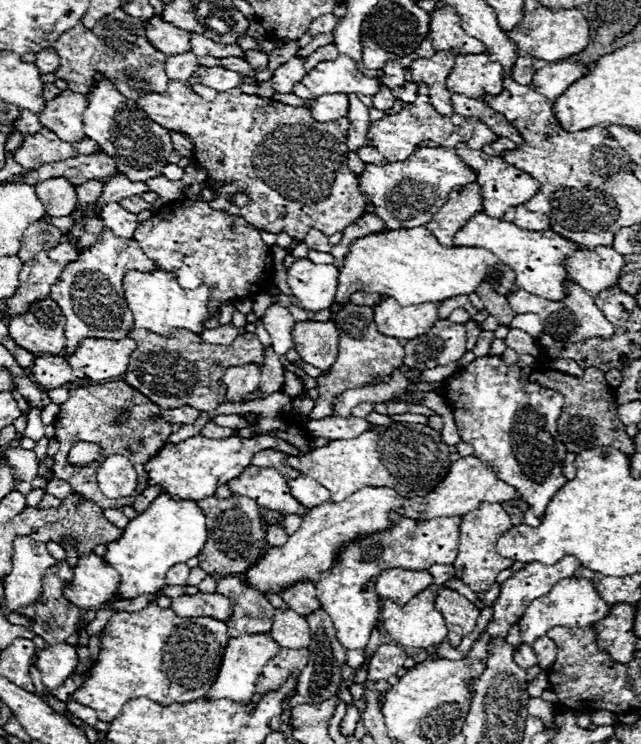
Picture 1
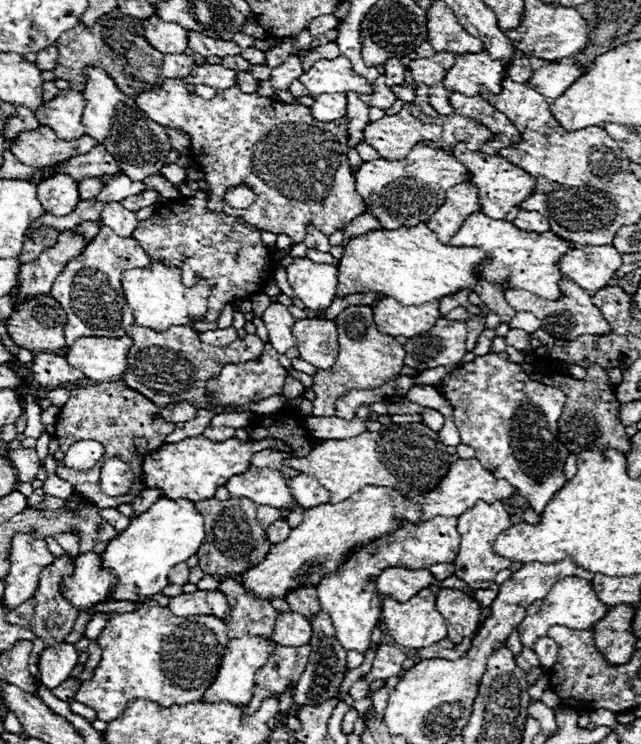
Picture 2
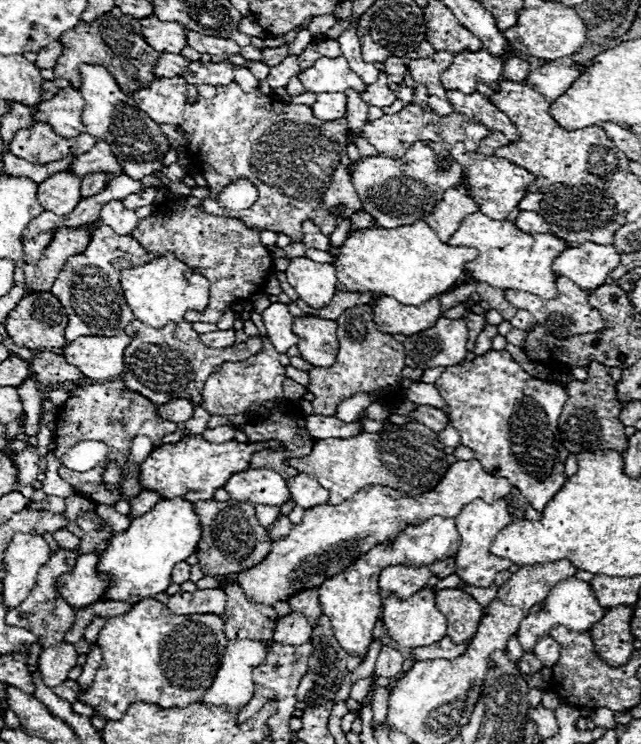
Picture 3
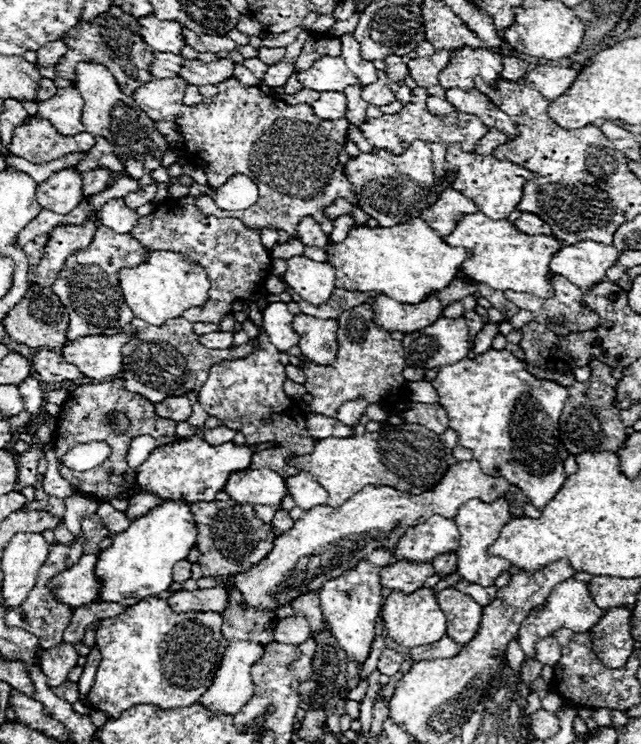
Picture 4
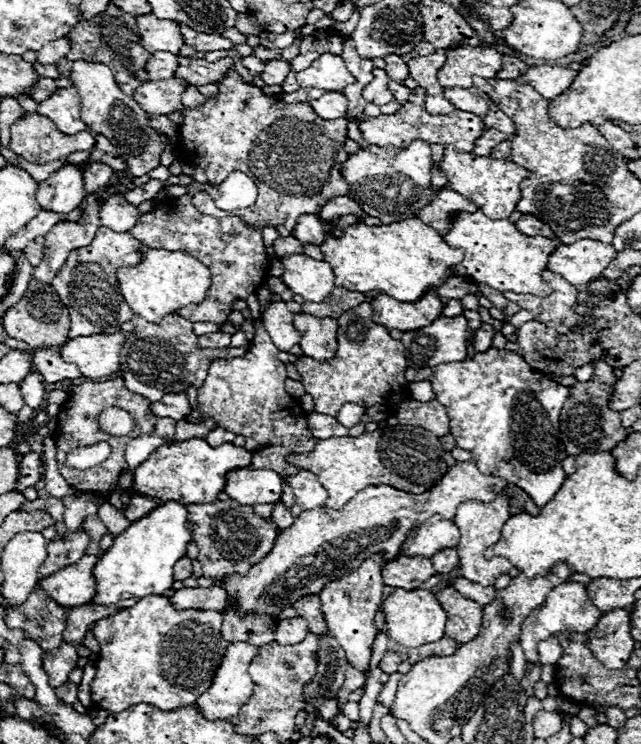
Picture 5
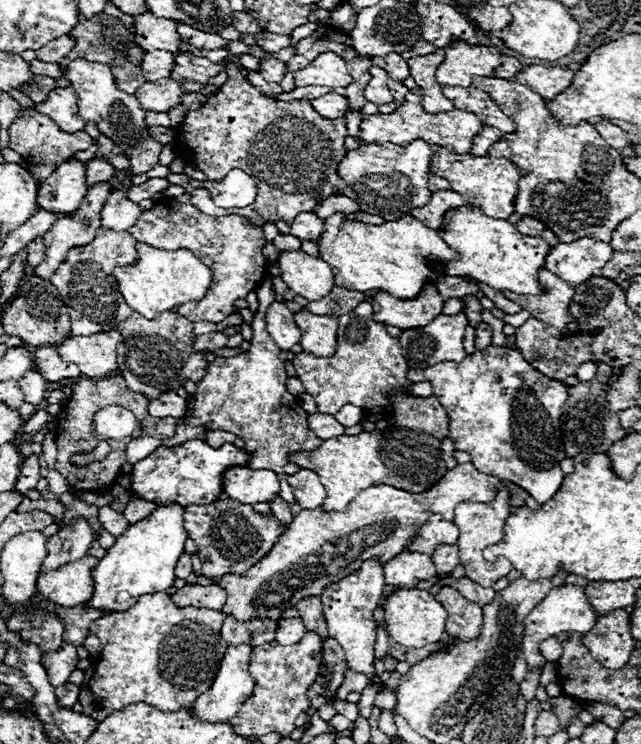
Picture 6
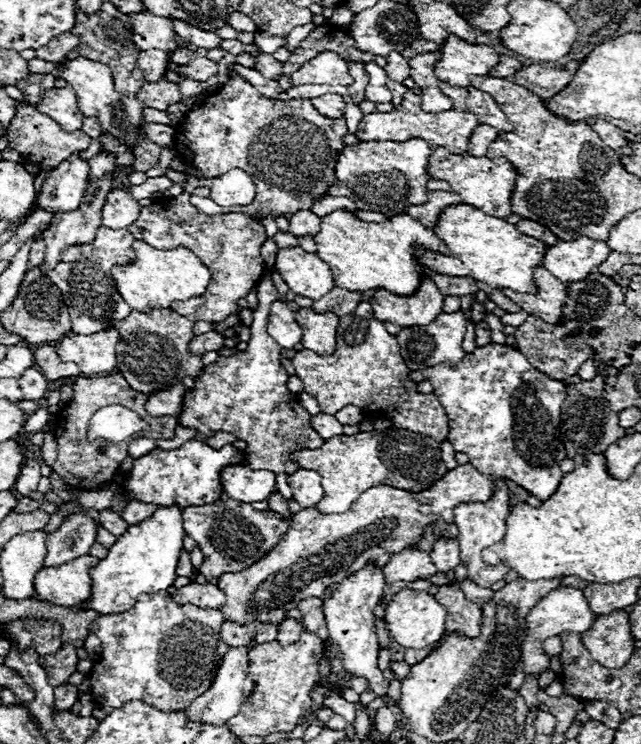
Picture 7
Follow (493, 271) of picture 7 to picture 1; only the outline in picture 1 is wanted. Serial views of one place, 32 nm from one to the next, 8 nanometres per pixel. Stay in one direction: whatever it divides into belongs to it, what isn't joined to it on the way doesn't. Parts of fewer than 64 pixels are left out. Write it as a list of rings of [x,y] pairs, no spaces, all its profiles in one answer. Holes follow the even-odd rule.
[[[478,214],[468,220],[468,224],[456,236],[456,246],[480,246],[494,252],[504,264],[510,264],[510,268],[514,268],[518,288],[552,302],[560,302],[566,298],[564,280],[568,278],[568,274],[564,262],[566,258],[574,256],[576,250],[580,250],[578,244],[566,240],[564,236],[558,236],[554,230],[522,230],[512,222],[490,218],[486,214]]]

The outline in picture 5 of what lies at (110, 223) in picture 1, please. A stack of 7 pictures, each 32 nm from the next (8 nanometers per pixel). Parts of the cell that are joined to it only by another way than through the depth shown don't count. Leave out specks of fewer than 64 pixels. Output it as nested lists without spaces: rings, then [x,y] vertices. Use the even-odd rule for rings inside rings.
[[[124,196],[108,198],[100,208],[100,224],[114,232],[128,232],[138,222],[138,210],[126,204]]]

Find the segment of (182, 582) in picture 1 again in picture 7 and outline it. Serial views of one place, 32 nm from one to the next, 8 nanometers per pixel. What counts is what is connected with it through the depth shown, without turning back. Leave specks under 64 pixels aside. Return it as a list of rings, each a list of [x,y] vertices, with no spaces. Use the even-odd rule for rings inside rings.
[[[182,550],[182,556],[178,558],[178,566],[176,566],[176,576],[190,576],[194,570],[192,570],[192,564],[190,564],[190,554],[186,550]]]

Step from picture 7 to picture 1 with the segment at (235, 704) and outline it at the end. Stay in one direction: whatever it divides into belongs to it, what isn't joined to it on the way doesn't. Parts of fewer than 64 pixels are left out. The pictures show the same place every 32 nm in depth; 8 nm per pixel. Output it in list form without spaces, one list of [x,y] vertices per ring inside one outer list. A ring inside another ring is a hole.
[[[272,634],[230,638],[228,646],[226,646],[226,656],[222,658],[222,672],[218,674],[218,682],[214,684],[214,688],[210,688],[210,694],[206,694],[206,698],[208,700],[228,698],[228,700],[238,700],[238,702],[250,700],[254,696],[256,682],[258,682],[258,676],[262,674],[262,668],[266,666],[270,656],[278,654],[278,650],[280,650],[280,646],[274,642]]]

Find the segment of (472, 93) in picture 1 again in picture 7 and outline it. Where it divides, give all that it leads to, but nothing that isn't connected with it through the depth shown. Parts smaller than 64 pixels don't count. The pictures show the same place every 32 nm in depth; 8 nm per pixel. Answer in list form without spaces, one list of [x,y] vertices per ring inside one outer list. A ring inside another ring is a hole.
[[[450,36],[442,46],[442,60],[438,62],[436,76],[450,86],[470,86],[470,76],[488,76],[498,64],[500,54],[492,46],[466,44]]]

